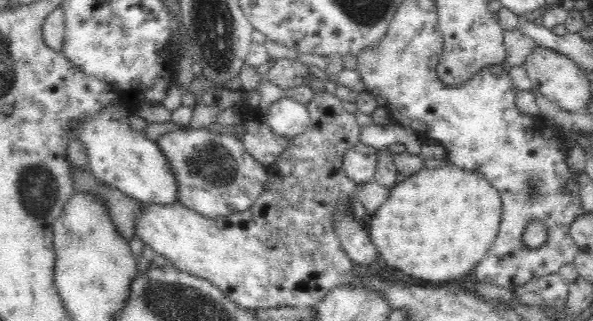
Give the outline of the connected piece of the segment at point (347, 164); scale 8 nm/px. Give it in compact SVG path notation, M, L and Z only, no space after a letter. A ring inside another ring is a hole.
M359 141L345 153L343 171L352 181L363 184L373 179L377 160L376 149Z

